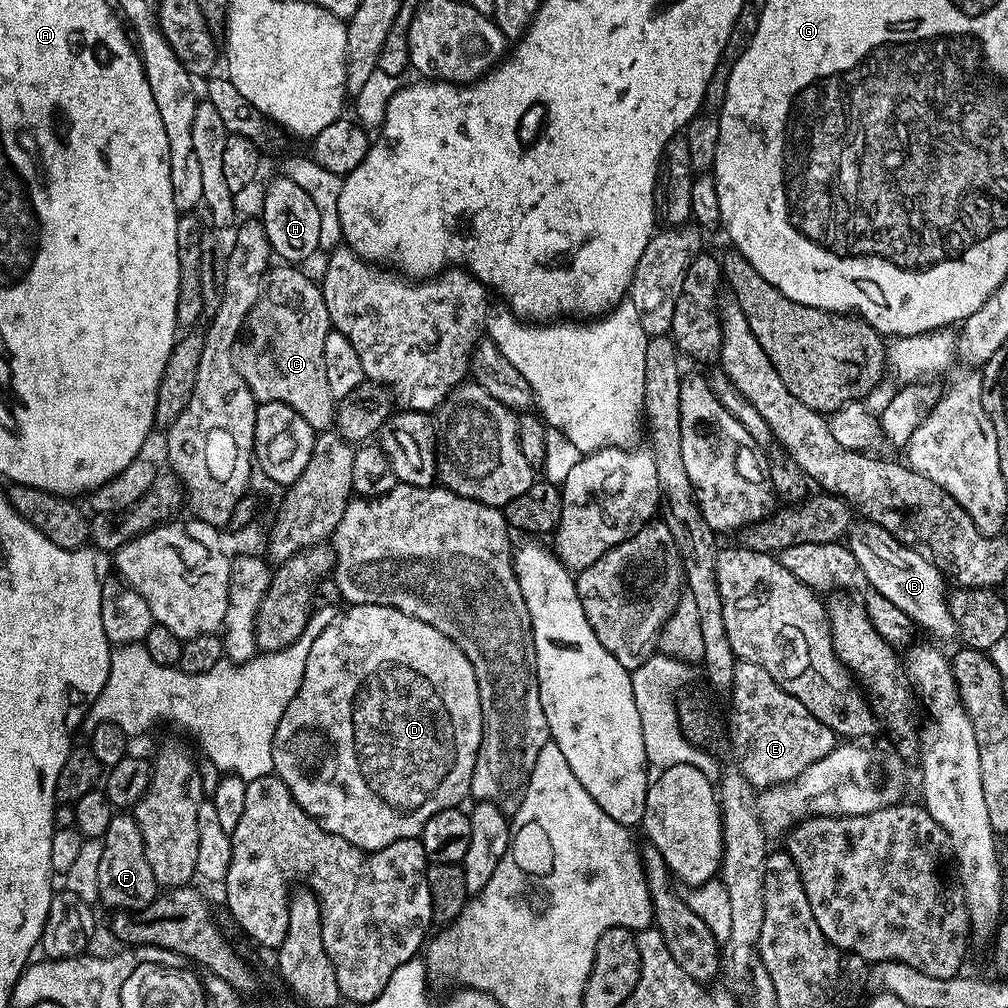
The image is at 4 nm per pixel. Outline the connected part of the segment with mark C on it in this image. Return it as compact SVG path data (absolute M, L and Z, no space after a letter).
M280 266L284 268L273 267L266 277L264 290L261 292L256 305L250 310L246 326L241 328L235 337L232 346L232 357L234 358L234 366L238 370L238 374L242 374L242 378L246 382L246 386L251 390L252 396L257 402L282 402L286 406L290 406L294 410L298 410L298 414L302 414L302 418L306 418L306 422L311 426L313 432L319 434L329 431L336 423L336 402L334 394L330 394L330 386L326 383L326 358L322 358L322 350L326 347L326 334L330 331L330 321L328 311L326 310L326 302L324 301L324 293L321 285L316 284L307 276L306 273L300 272L296 266Z

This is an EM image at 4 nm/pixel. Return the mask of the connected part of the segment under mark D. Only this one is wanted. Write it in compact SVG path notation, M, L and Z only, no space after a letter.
M354 604L345 607L345 609L345 612L341 611L334 618L334 622L330 622L330 626L326 626L326 630L322 630L322 634L318 634L318 638L314 638L314 646L310 646L310 658L306 658L306 670L302 674L302 686L298 686L298 694L294 694L294 698L284 708L282 718L278 722L278 730L274 730L272 771L279 776L282 782L286 782L294 802L298 802L298 806L302 806L302 810L306 810L306 814L310 814L310 818L317 820L326 831L330 834L338 834L338 838L346 838L346 842L358 846L364 852L377 852L399 840L417 839L420 831L426 826L426 822L430 822L430 818L434 818L434 814L447 808L463 805L465 803L463 800L469 799L472 790L474 762L482 738L482 706L478 698L478 678L474 678L474 666L470 666L470 658L466 658L466 654L462 654L462 650L458 650L458 646L454 642L450 642L450 638L446 638L446 634L442 634L442 630L434 630L434 626L426 626L426 622L418 622L418 618L410 618L410 614L402 614L402 610L394 610L390 606L382 606L381 604Z

